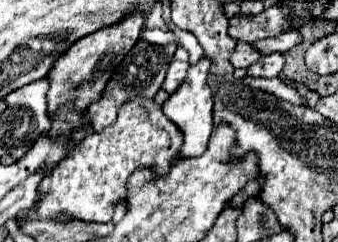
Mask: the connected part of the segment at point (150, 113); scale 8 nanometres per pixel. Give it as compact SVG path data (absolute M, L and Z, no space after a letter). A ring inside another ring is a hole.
M138 97L124 103L114 125L100 133L90 133L66 161L60 161L56 169L42 179L38 187L38 217L50 219L66 213L82 221L110 221L118 201L126 199L126 181L130 173L134 173L136 167L146 165L164 175L178 157L182 141L182 131L162 113L162 105L154 99Z

